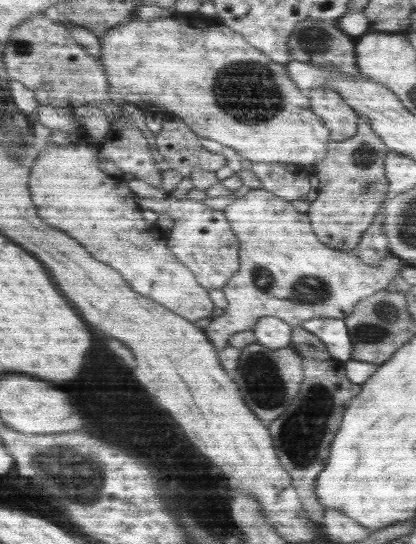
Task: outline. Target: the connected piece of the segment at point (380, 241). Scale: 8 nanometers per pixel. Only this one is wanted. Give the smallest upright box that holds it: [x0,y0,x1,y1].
[354,206,390,265]

